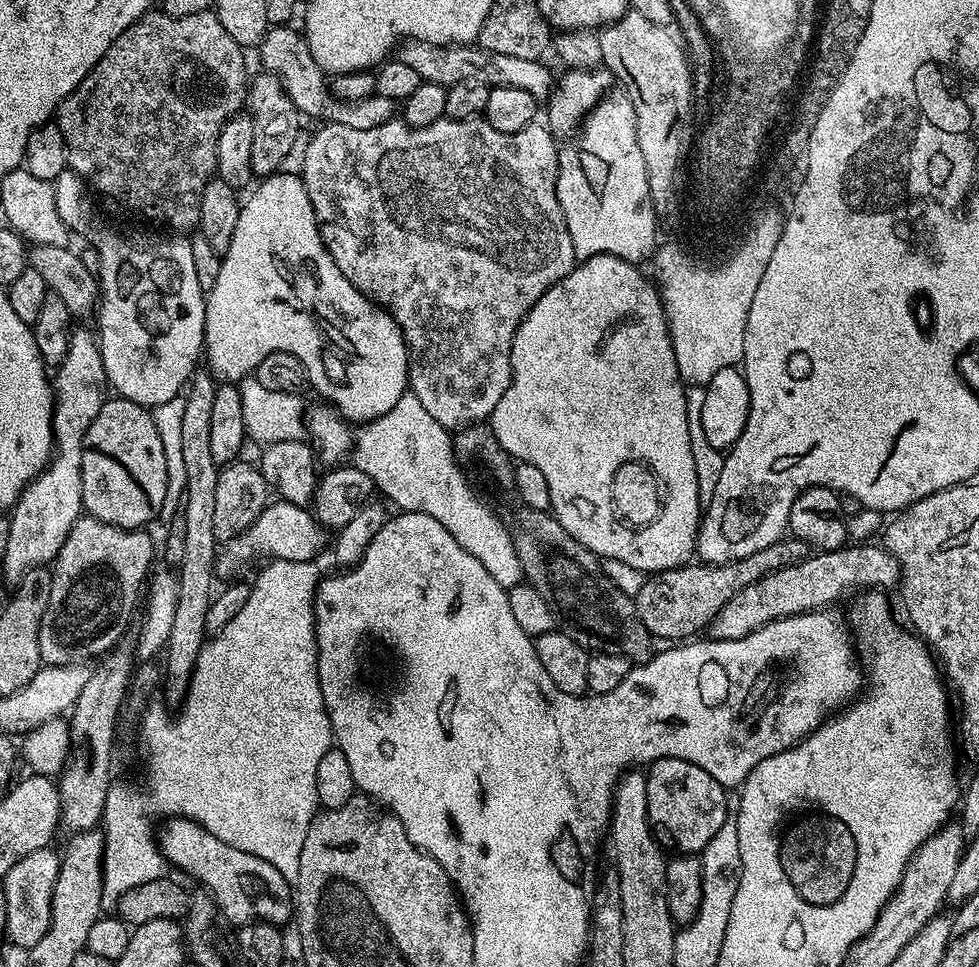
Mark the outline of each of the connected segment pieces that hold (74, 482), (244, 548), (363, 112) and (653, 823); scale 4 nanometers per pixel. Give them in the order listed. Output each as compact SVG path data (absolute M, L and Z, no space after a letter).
M80 326L73 327L68 338L68 353L66 358L55 369L54 399L52 402L52 439L54 451L40 475L35 476L24 487L24 493L16 499L7 517L8 537L6 538L6 554L2 557L4 564L4 576L9 582L15 582L23 578L30 570L51 565L56 556L62 550L62 542L70 534L77 520L82 515L84 503L82 502L82 454L84 453L84 435L94 422L98 410L103 406L106 393L106 381L104 379L104 367L102 366L102 354L97 337L92 336L86 329Z
M277 499L264 507L262 514L258 514L256 521L243 534L223 545L222 551L216 557L215 571L232 572L243 560L248 560L259 552L268 556L264 558L272 560L315 561L316 555L323 550L324 543L328 544L330 540L330 536L328 538L324 532L327 532L325 525L321 524L307 507Z
M272 26L258 45L258 53L263 71L271 72L282 82L286 94L294 106L305 117L321 116L321 121L350 126L350 130L374 130L386 122L397 119L398 101L394 98L382 98L378 95L367 96L361 100L342 101L332 95L326 73L314 62L308 49L308 41L292 26Z
M664 756L660 760L651 761L646 775L646 806L648 807L648 825L652 827L652 834L661 849L669 850L676 854L699 854L705 846L722 830L722 826L729 819L728 796L723 784L719 784L702 766L694 766L690 762L678 759L677 756Z

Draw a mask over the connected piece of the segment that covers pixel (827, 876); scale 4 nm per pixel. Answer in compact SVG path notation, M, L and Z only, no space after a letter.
M815 814L783 835L780 861L796 893L808 904L830 905L840 900L853 878L857 843L844 822L827 814Z

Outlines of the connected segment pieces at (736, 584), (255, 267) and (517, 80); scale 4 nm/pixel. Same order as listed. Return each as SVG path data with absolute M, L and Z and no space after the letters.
M785 538L779 540L776 544L766 546L766 550L758 550L754 554L750 554L741 560L731 560L729 564L705 564L703 562L685 563L679 568L669 568L663 574L653 575L651 578L645 579L641 589L635 592L634 599L636 602L636 613L638 618L646 626L646 630L653 638L660 636L664 642L680 642L685 638L692 638L697 635L696 632L707 627L709 621L716 616L718 610L722 608L730 600L734 598L734 594L738 594L738 590L742 590L746 586L750 586L750 582L758 582L763 576L769 576L772 572L777 572L780 568L785 568L791 564L796 564L809 555L810 549L808 545L803 544L795 538Z
M281 171L279 174L265 176L251 189L251 192L252 197L249 200L245 199L243 201L240 217L238 218L238 226L234 226L234 242L230 242L230 250L226 250L222 254L218 278L214 282L214 286L207 289L206 292L206 303L204 306L206 310L206 318L204 319L204 351L202 356L205 361L208 359L208 364L206 364L207 371L211 372L217 381L239 382L249 374L255 373L258 362L262 362L262 358L266 358L266 354L292 352L298 358L298 362L302 362L302 366L308 375L310 388L313 388L324 399L321 401L331 405L343 419L349 422L355 422L355 420L367 422L378 419L382 414L386 414L386 410L392 409L397 404L398 398L402 398L404 392L409 391L408 350L407 347L388 348L385 346L385 348L368 348L368 340L394 338L396 342L404 342L403 332L396 325L391 312L386 308L380 307L379 304L373 302L369 297L362 295L356 288L351 287L346 274L342 274L342 270L338 270L334 258L330 258L330 254L320 237L320 224L316 221L314 206L310 202L306 186L299 175L292 175Z
M420 40L405 43L403 47L398 52L399 60L412 67L426 84L437 84L450 89L457 82L464 81L483 84L488 88L517 88L526 90L526 94L530 94L538 102L547 101L554 92L554 76L552 80L551 70L540 60L510 58L510 54L485 52L479 46L423 44Z

